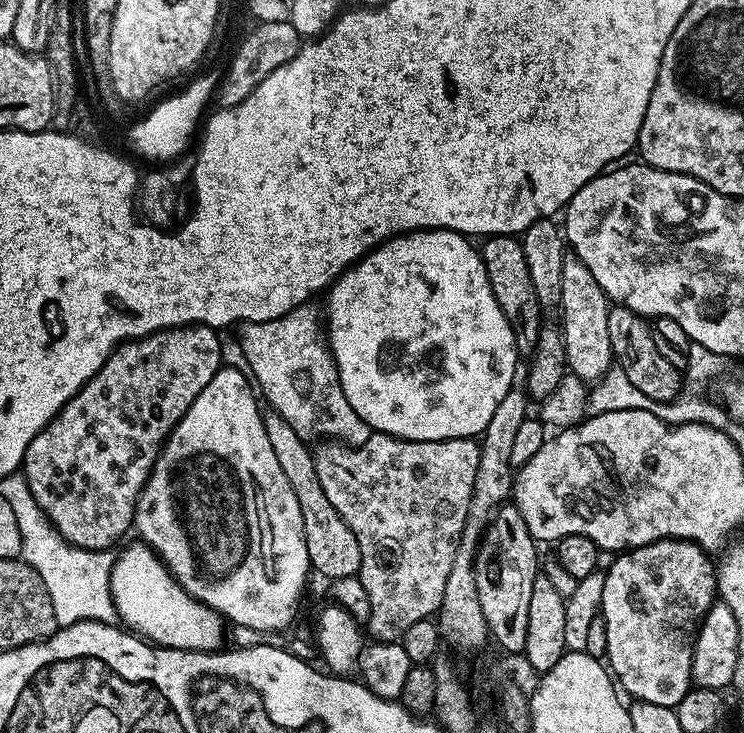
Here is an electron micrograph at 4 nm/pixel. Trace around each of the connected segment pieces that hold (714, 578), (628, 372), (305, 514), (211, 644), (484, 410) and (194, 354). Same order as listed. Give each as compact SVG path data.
M655 540L641 548L625 550L615 557L616 560L604 572L604 590L600 599L600 611L606 622L606 657L607 667L610 669L617 685L625 693L626 691L632 695L633 701L641 700L642 702L650 702L654 706L666 706L667 708L676 708L682 702L682 698L686 698L686 694L693 687L692 682L692 644L690 637L693 635L694 629L698 622L702 621L708 613L708 609L712 607L718 596L718 568L712 560L713 557L705 552L694 542L689 540Z
M613 305L608 314L608 331L613 359L632 388L642 391L653 403L673 403L679 399L684 387L683 373L658 351L651 323L645 317L624 305Z
M275 410L263 413L266 426L266 438L270 438L270 447L278 458L286 478L294 490L294 498L298 498L298 510L302 510L302 526L306 538L306 554L313 573L325 576L328 582L338 578L350 578L360 571L362 550L358 550L358 538L354 538L354 530L346 526L342 514L334 510L330 498L326 498L326 490L322 490L322 482L318 480L318 470L314 466L314 452L307 448L305 437L297 434Z
M135 542L125 550L121 556L117 555L112 561L112 574L110 576L110 590L114 598L117 617L122 621L125 629L131 630L135 635L161 647L190 650L191 652L214 652L221 647L220 639L225 639L225 621L219 612L210 606L198 602L172 577L172 571L166 567L163 560L149 544Z
M425 228L422 232L393 236L347 268L331 288L327 289L327 296L326 343L332 349L336 373L340 375L340 385L346 394L346 402L354 406L354 414L358 414L362 422L370 425L373 432L385 432L387 436L397 436L414 442L438 442L454 438L471 440L483 437L486 426L490 426L490 418L494 418L494 410L498 410L498 402L502 402L502 398L506 398L508 391L514 387L515 380L512 379L516 376L518 353L514 331L494 296L477 245L469 237L445 228Z
M186 324L183 328L164 328L140 340L124 341L108 355L108 361L101 366L99 372L91 376L78 390L78 394L74 394L74 398L70 398L70 402L66 402L66 406L62 406L59 414L37 434L34 442L30 442L22 465L24 477L30 486L30 494L34 494L34 502L38 502L40 509L47 514L48 520L58 530L58 534L66 538L66 542L86 550L108 550L113 547L111 544L118 543L127 532L130 532L136 519L136 500L144 488L144 483L148 480L148 475L152 473L152 465L155 464L164 441L172 432L172 427L180 421L182 414L190 410L194 398L198 398L198 394L206 390L206 386L222 366L220 340L216 336L219 336L217 329L207 328L204 324Z

